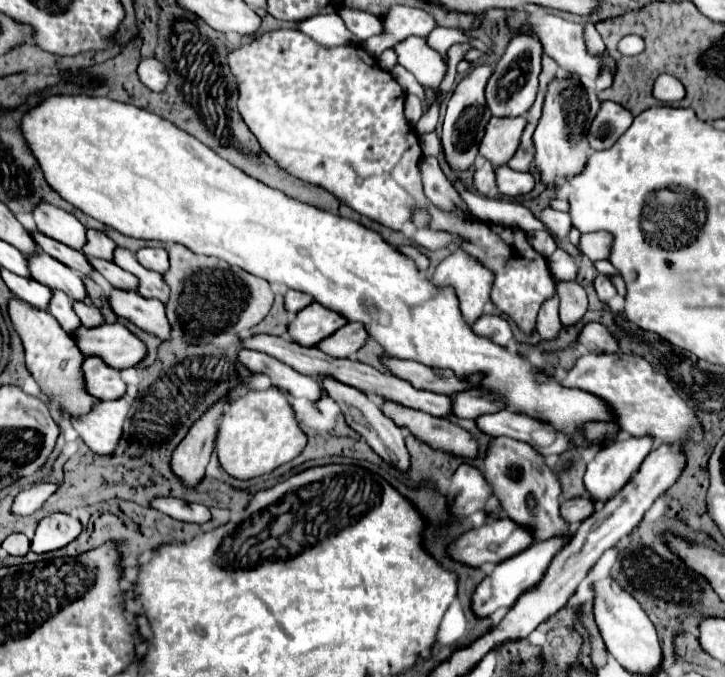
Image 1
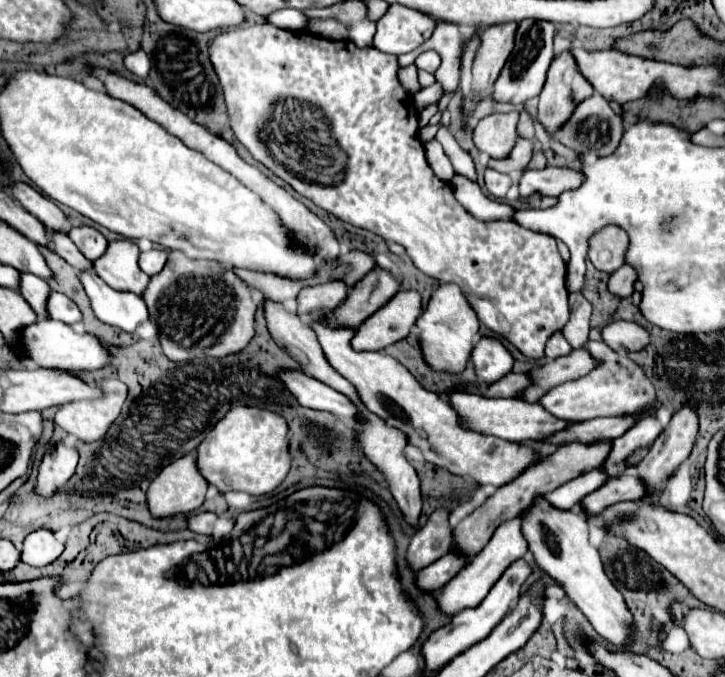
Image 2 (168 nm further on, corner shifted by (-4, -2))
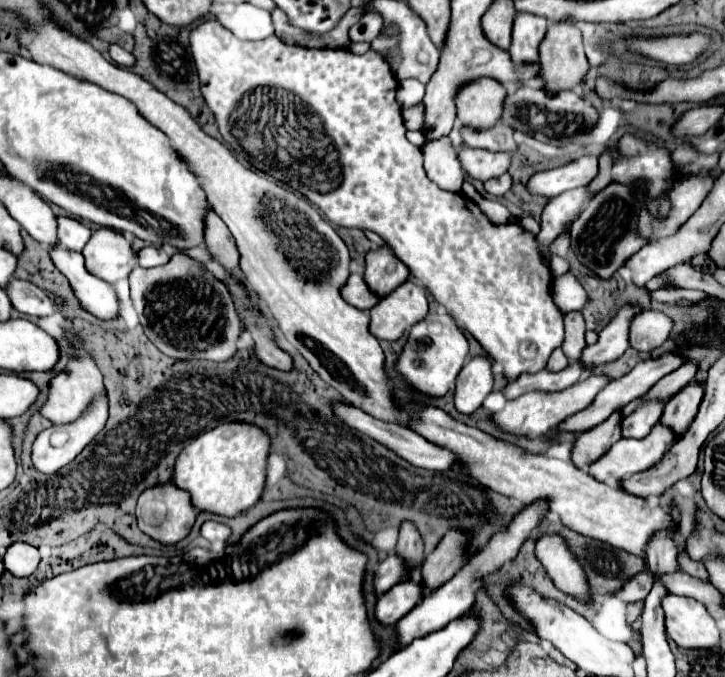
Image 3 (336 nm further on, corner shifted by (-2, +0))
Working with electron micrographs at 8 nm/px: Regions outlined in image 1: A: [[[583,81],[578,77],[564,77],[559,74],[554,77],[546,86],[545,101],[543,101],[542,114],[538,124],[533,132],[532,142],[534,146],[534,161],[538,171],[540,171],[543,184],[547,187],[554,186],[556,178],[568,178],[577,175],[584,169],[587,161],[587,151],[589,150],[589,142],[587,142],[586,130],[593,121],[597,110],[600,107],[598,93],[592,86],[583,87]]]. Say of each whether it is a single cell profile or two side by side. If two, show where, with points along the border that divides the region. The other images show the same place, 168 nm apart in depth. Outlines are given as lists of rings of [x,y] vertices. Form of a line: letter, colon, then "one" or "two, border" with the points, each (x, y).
A: one

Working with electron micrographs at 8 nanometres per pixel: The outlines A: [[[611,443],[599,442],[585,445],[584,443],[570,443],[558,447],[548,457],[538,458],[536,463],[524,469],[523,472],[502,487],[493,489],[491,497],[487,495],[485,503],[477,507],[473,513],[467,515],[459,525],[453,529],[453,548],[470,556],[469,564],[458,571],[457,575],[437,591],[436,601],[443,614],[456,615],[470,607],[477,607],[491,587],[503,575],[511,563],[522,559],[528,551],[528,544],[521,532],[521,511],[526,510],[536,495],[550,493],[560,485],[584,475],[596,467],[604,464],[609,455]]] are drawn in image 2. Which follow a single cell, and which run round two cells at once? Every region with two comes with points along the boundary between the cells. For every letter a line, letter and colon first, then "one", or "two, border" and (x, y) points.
A: two, border (519, 516), (502, 522), (492, 532), (484, 546), (470, 558)

